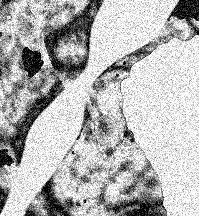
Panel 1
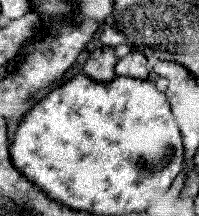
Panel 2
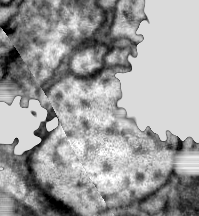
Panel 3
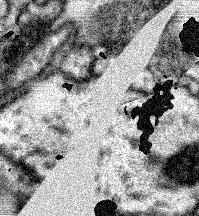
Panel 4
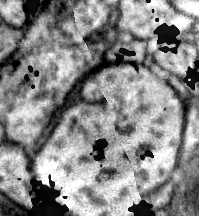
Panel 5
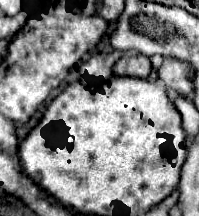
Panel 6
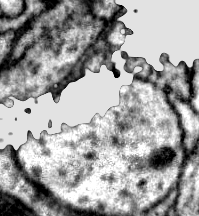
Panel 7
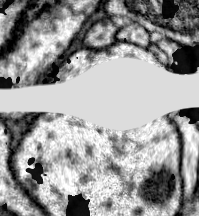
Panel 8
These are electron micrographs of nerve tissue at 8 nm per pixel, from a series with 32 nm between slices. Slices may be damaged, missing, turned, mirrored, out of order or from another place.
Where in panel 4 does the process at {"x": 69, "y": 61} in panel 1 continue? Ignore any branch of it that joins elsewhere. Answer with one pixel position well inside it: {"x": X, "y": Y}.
{"x": 76, "y": 63}

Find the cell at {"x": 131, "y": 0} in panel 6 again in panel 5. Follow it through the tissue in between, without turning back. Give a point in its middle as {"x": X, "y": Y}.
{"x": 147, "y": 17}

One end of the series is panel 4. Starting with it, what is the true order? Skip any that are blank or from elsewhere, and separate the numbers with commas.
4, 2, 8, 7, 6, 3, 5, 1

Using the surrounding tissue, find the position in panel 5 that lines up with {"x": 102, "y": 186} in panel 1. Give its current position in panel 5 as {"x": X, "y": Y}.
{"x": 95, "y": 180}

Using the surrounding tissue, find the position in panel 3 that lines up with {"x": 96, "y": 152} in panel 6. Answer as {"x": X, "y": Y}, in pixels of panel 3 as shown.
{"x": 89, "y": 142}

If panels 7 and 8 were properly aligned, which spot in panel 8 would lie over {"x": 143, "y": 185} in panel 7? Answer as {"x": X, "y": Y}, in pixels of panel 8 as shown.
{"x": 142, "y": 214}

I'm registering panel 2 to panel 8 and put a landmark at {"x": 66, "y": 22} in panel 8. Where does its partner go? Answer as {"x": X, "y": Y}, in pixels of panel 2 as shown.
{"x": 65, "y": 48}

